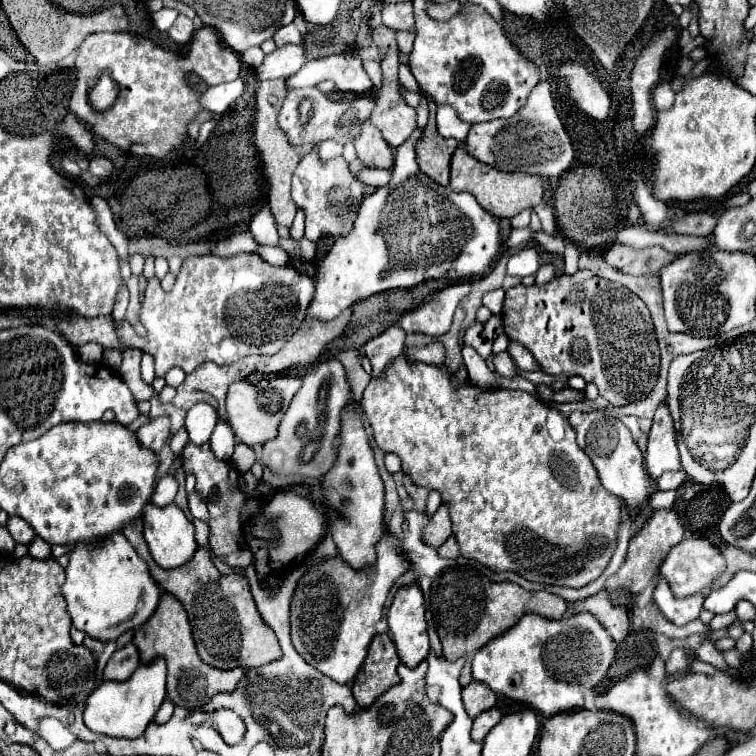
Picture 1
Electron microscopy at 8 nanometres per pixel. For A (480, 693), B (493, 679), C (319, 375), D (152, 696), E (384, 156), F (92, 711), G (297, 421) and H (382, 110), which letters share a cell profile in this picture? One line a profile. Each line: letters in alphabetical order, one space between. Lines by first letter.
A
B
C G
D F
E
H

